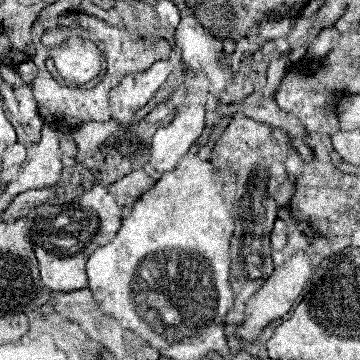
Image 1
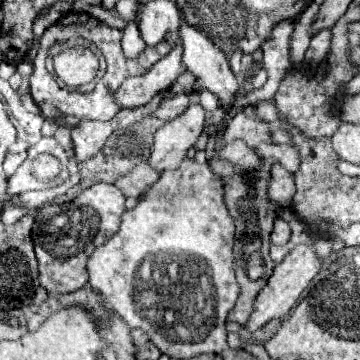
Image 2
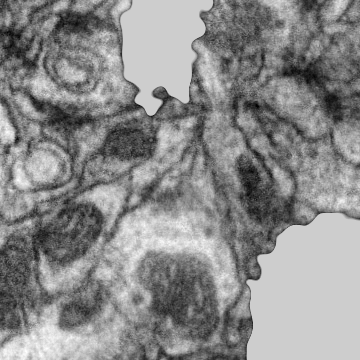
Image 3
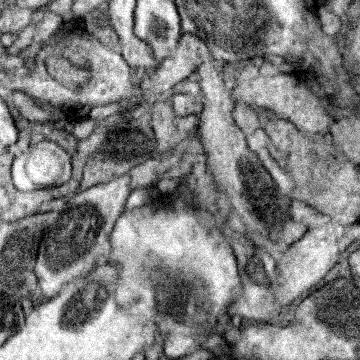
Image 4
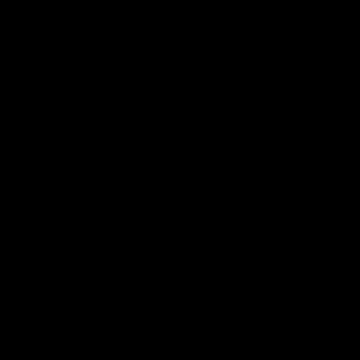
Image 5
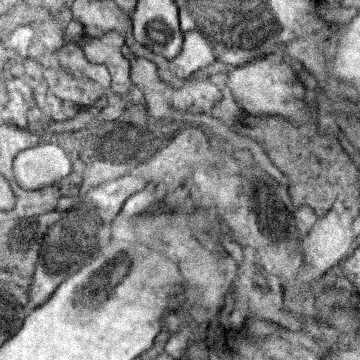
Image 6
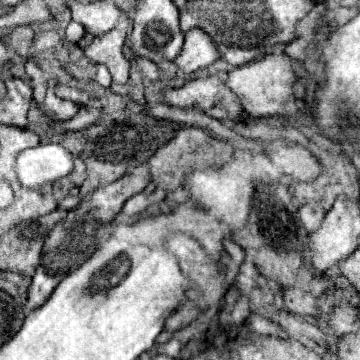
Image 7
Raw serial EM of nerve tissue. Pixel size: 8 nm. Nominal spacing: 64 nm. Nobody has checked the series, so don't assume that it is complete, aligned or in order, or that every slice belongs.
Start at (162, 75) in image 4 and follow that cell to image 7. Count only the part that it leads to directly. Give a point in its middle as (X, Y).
(198, 51)

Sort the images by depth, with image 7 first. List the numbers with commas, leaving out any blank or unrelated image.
7, 6, 4, 3, 2, 1

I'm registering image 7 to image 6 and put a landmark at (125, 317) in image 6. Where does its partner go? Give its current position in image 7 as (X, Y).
(125, 317)

